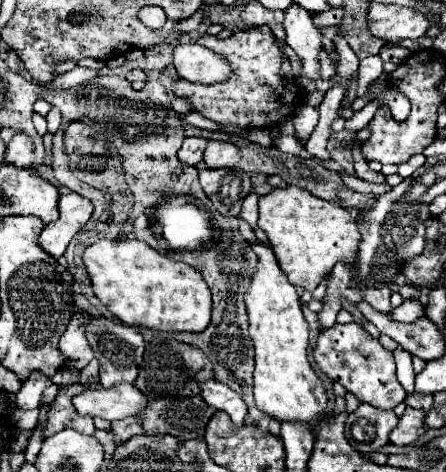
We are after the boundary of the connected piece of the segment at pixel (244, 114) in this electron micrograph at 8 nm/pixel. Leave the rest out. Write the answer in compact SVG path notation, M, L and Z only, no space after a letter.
M237 30L229 38L215 38L203 34L197 42L221 54L231 64L231 76L221 84L201 86L201 84L191 84L183 78L179 78L173 84L175 96L187 98L189 106L201 116L225 126L271 128L281 124L285 118L291 118L297 106L305 102L305 96L301 96L303 90L299 82L285 78L281 74L283 54L273 42L271 30Z

